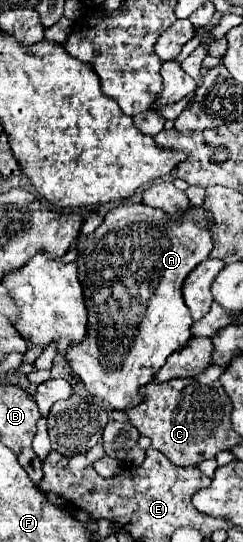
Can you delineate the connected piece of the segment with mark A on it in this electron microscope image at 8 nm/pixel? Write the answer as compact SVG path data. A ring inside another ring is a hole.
M122 202L110 210L104 222L88 238L78 240L78 274L84 288L88 308L90 334L80 346L70 346L70 368L80 376L84 388L100 398L108 410L128 410L138 406L144 398L138 394L140 386L154 380L166 358L188 344L192 316L184 306L182 284L186 276L208 258L212 238L208 228L208 214L204 208L190 208L180 222L168 218L166 212L154 210L146 204Z

